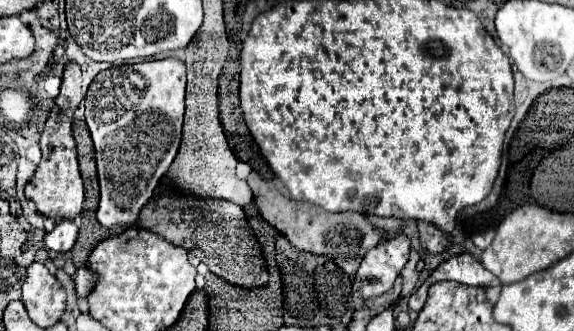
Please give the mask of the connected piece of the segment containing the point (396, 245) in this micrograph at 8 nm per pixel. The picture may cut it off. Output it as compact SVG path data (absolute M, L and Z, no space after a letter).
M398 234L374 246L374 250L368 250L366 258L362 260L356 272L354 290L364 300L388 292L394 280L398 278L400 270L408 262L408 254L410 238L404 234Z

